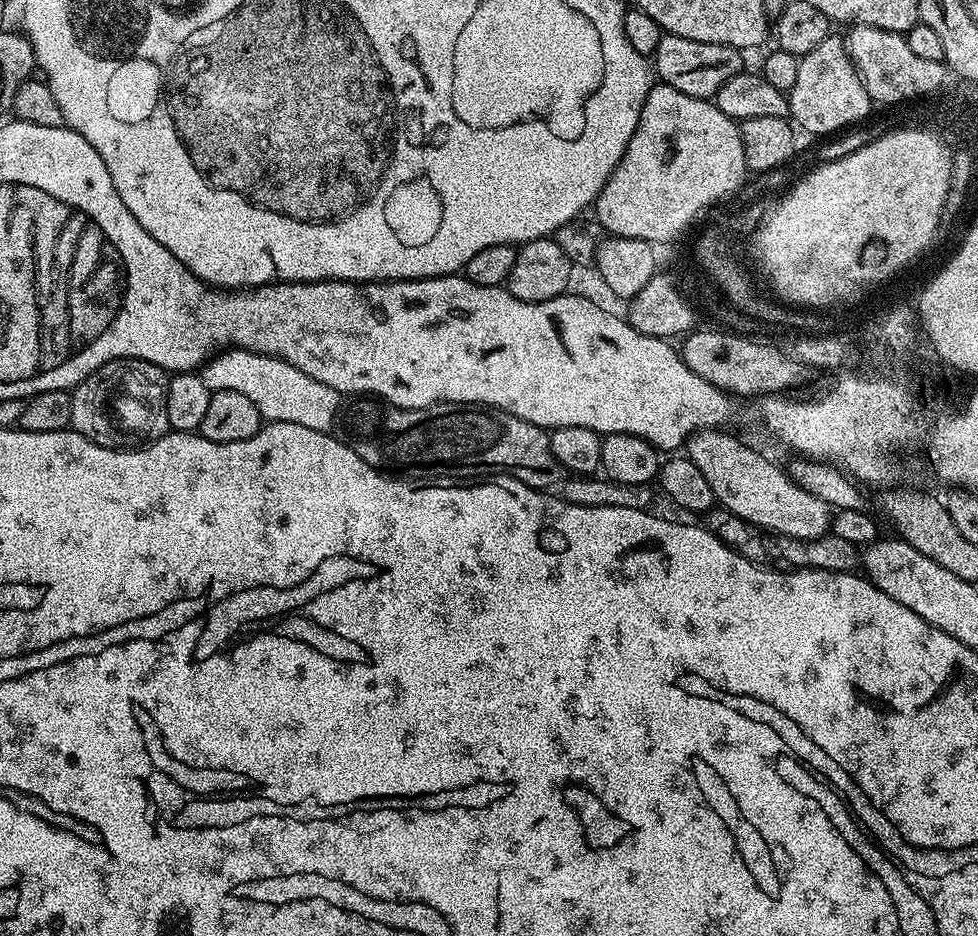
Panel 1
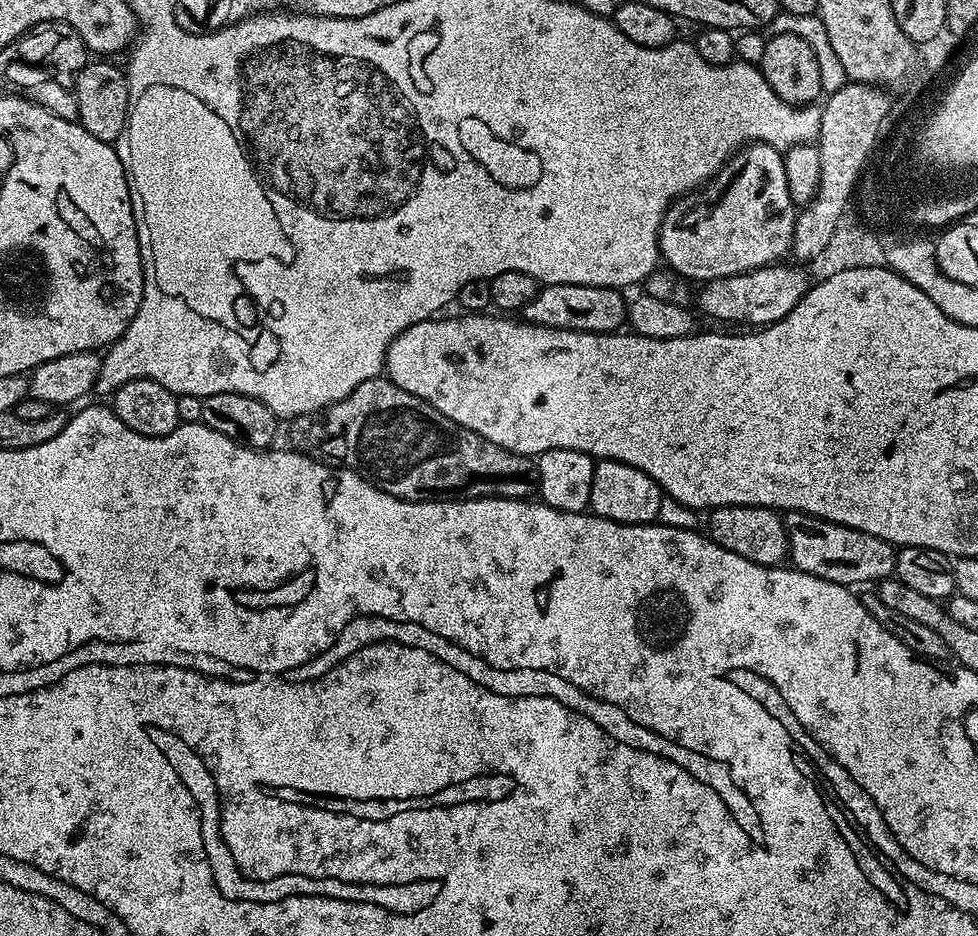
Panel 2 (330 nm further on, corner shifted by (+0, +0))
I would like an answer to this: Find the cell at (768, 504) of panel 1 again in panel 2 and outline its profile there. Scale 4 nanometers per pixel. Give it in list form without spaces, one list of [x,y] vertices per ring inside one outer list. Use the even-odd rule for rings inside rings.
[[[790,512],[784,516],[788,535],[788,555],[791,567],[823,580],[845,586],[868,584],[889,579],[896,570],[897,549],[874,534],[859,532],[805,512]]]

